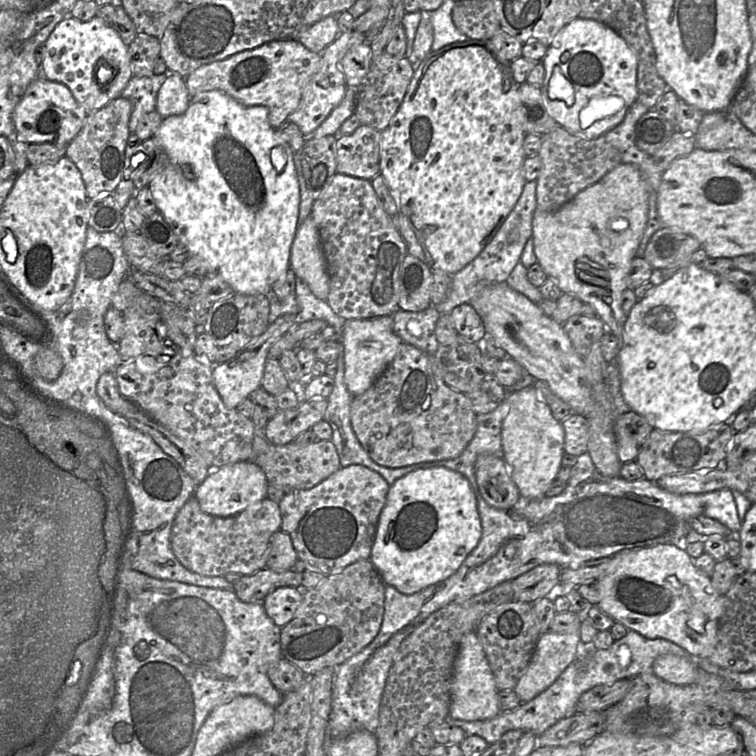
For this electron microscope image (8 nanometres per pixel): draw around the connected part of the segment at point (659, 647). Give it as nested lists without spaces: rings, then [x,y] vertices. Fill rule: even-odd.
[[[628,630],[624,637],[615,640],[607,649],[588,650],[582,646],[579,657],[567,666],[553,684],[532,700],[521,703],[513,710],[501,711],[497,716],[486,720],[465,721],[448,716],[445,721],[448,726],[463,729],[466,735],[482,737],[489,745],[497,742],[509,730],[530,731],[538,736],[562,718],[574,714],[578,699],[587,690],[598,685],[610,685],[617,680],[631,679],[639,674],[652,672],[655,659],[665,654],[674,654],[697,662],[697,659],[688,651],[669,640],[648,639],[636,631]]]

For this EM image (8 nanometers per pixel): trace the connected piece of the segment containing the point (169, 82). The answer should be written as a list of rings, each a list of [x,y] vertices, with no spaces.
[[[170,73],[157,93],[155,111],[163,118],[181,115],[188,109],[190,101],[185,78]]]

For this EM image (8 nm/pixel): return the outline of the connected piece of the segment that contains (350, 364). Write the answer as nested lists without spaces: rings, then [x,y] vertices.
[[[392,316],[346,320],[340,340],[343,346],[344,382],[353,397],[363,394],[373,385],[393,361],[402,343],[393,330]]]

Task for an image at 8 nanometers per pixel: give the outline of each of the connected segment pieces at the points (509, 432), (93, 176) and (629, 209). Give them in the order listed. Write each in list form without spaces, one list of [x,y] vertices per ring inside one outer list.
[[[526,386],[520,390],[507,394],[509,411],[502,422],[501,443],[503,460],[507,464],[512,481],[517,486],[521,497],[527,499],[542,499],[562,467],[564,454],[564,429],[560,421],[556,420],[549,406],[539,397],[533,386]]]
[[[119,97],[103,108],[89,113],[81,131],[66,148],[65,156],[79,169],[89,199],[113,194],[123,179],[125,149],[131,134],[129,121],[132,108],[130,100]]]
[[[621,163],[617,167],[609,171],[607,174],[605,174],[599,181],[580,191],[574,198],[572,198],[569,202],[567,202],[557,210],[542,211],[537,207],[532,220],[531,237],[533,239],[534,253],[537,257],[537,263],[541,265],[546,275],[557,283],[562,293],[568,293],[576,296],[583,303],[588,303],[595,309],[596,316],[598,316],[603,321],[607,328],[607,331],[616,336],[618,340],[618,352],[623,346],[623,330],[627,317],[627,315],[622,310],[622,293],[628,287],[627,277],[630,264],[632,259],[636,257],[636,251],[646,227],[648,199],[649,185],[640,169],[631,163]]]

